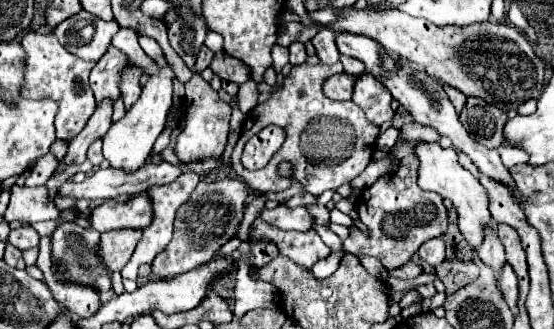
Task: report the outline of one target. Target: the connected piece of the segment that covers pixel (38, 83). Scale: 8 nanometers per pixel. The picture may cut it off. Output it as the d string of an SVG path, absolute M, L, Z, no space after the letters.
M47 30L27 32L21 38L21 46L25 50L25 82L21 88L21 96L35 100L55 100L59 104L59 112L55 116L57 138L71 140L83 130L83 124L87 124L96 108L95 96L89 86L89 72L95 66L95 62L87 62L73 56L59 44L59 40L55 40L55 34Z

